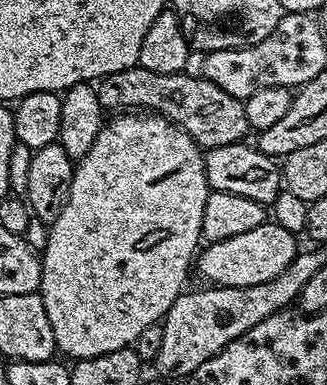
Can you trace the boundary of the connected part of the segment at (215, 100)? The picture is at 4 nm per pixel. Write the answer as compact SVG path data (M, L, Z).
M136 65L98 80L99 103L107 113L131 113L138 109L162 115L203 149L240 142L249 131L244 100L225 93L225 89L217 89L202 74L191 74L149 73L149 69Z

